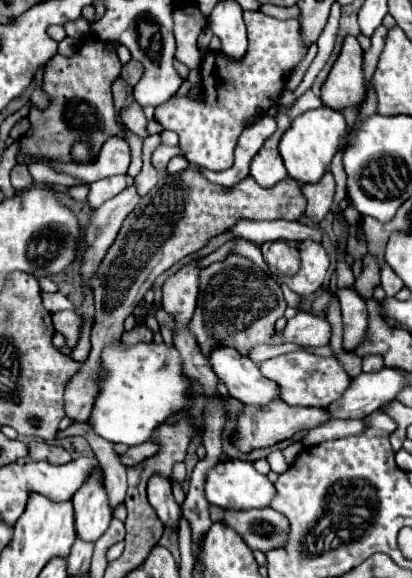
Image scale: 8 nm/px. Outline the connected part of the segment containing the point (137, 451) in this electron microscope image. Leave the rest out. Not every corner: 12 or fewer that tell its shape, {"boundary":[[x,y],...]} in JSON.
{"boundary":[[157,441],[129,447],[121,455],[125,467],[135,467],[159,453]]}

